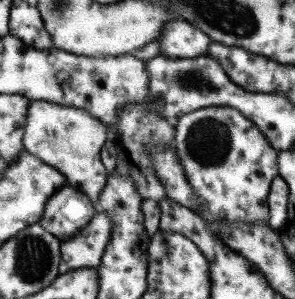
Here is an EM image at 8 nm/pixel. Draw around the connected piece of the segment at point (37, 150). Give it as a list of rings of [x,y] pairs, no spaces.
[[[40,100],[29,101],[22,148],[42,163],[56,168],[64,176],[66,184],[85,194],[94,206],[97,206],[109,175],[100,161],[101,147],[108,137],[106,126],[87,111]]]

